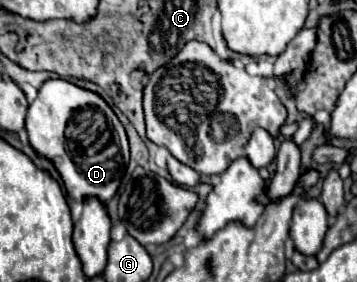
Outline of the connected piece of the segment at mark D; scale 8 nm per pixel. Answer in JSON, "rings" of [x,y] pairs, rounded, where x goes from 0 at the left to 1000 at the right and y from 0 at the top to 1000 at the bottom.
{"rings":[[[174,277],[134,284],[78,376],[73,461],[84,518],[106,553],[151,582],[202,709],[235,716],[235,702],[275,702],[297,723],[319,702],[364,567],[359,489],[314,383],[275,333]]]}

